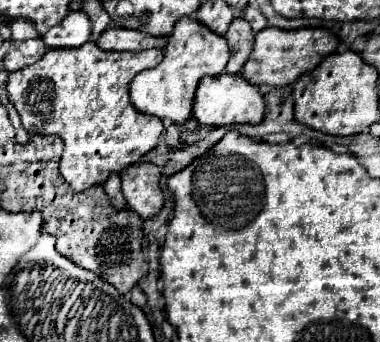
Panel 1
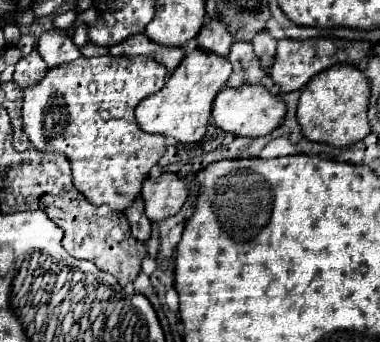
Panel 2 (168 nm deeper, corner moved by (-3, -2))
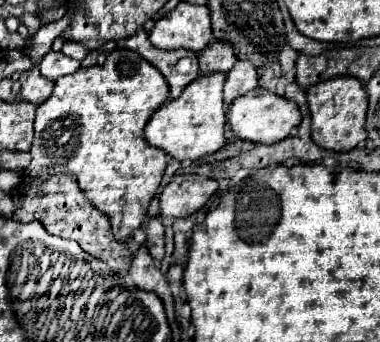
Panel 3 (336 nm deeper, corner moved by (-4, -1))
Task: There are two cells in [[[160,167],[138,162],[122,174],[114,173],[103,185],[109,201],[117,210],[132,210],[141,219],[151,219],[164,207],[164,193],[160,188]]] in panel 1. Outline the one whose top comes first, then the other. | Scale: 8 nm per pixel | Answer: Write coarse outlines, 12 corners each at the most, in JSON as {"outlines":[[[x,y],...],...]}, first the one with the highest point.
{"outlines":[[[138,162],[120,174],[129,210],[151,219],[164,207],[160,167]],[[114,173],[103,185],[117,210],[129,210],[122,193],[120,174]]]}

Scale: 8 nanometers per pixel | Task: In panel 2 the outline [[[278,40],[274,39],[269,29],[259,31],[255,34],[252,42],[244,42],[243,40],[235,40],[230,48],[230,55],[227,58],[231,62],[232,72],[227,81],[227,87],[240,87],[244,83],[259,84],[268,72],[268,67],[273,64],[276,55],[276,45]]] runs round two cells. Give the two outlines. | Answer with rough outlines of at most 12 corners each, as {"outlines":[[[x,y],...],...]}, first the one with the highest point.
{"outlines":[[[269,29],[252,40],[255,55],[266,73],[274,62],[278,40]],[[235,40],[227,87],[259,84],[266,72],[252,42]]]}

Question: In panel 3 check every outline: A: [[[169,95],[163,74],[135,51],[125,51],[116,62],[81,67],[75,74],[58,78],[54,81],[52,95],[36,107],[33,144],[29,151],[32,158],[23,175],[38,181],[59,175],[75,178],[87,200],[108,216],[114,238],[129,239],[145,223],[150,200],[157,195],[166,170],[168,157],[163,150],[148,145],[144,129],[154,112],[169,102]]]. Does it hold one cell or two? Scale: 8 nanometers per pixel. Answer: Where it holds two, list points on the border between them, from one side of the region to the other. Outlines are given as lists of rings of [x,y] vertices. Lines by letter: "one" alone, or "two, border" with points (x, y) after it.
A: one

